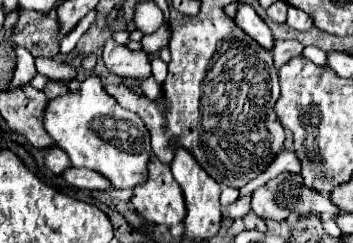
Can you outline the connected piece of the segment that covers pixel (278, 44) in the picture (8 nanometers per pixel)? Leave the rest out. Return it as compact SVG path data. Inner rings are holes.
M276 40L274 42L274 50L272 50L276 68L280 68L282 64L286 64L286 60L292 60L294 56L300 56L302 50L304 50L304 46L298 44L298 42L294 42L294 40Z

